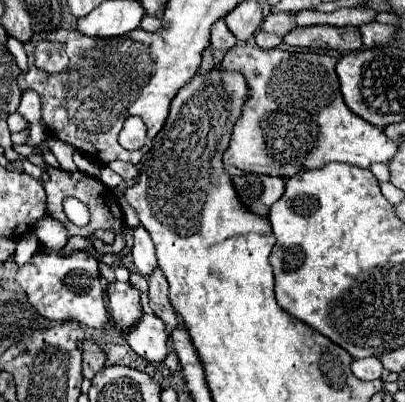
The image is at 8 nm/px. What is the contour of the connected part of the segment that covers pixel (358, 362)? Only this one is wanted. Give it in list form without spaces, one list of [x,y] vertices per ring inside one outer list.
[[[367,357],[367,359],[355,359],[351,363],[351,371],[357,379],[361,381],[375,381],[375,379],[381,379],[381,373],[383,373],[383,365],[379,359],[375,357]]]

